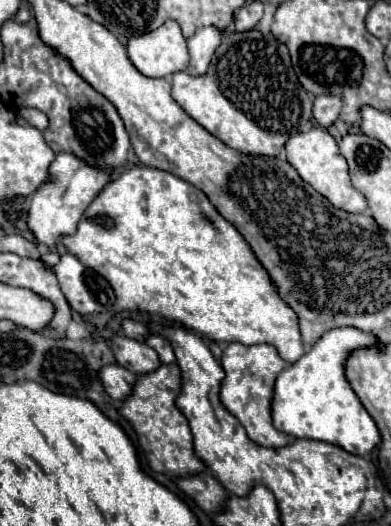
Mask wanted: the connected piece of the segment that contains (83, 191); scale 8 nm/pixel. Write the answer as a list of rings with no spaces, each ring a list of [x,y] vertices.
[[[57,154],[49,166],[49,180],[31,196],[27,210],[27,224],[37,242],[53,248],[61,236],[75,234],[79,218],[95,200],[95,196],[103,190],[103,186],[111,180],[111,174],[111,170],[87,166],[87,162],[75,158],[75,154]]]

